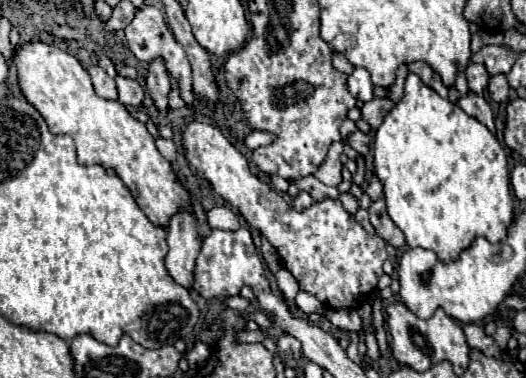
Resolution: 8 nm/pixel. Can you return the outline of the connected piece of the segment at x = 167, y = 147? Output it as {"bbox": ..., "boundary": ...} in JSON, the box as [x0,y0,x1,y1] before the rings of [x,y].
{"bbox":[156,136,176,164],"boundary":[[[158,136],[158,138],[156,138],[156,148],[160,150],[160,154],[162,154],[166,160],[170,160],[172,164],[176,162],[176,146],[174,146],[172,140],[164,140],[162,136]]]}

